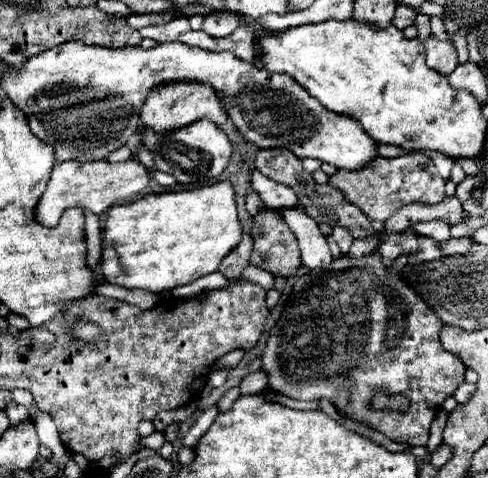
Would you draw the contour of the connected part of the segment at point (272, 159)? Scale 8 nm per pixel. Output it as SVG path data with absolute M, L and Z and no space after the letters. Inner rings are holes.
M260 149L260 153L256 155L256 169L260 169L260 173L266 175L268 179L272 179L272 181L290 185L298 193L300 207L306 209L306 213L310 213L310 217L316 223L328 223L332 227L334 225L350 227L354 237L368 237L368 235L372 235L370 221L366 219L366 215L358 207L350 205L342 197L342 193L338 189L334 189L330 185L316 185L316 181L312 179L312 175L302 169L300 159L294 153L288 153L288 149Z

